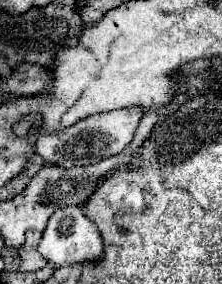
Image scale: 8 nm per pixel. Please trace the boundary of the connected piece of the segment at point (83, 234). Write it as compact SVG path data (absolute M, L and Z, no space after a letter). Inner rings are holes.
M65 206L63 210L55 212L43 232L43 240L39 244L39 254L53 264L53 268L61 268L67 264L81 264L81 262L99 262L103 258L103 238L97 226L85 218L79 206Z

